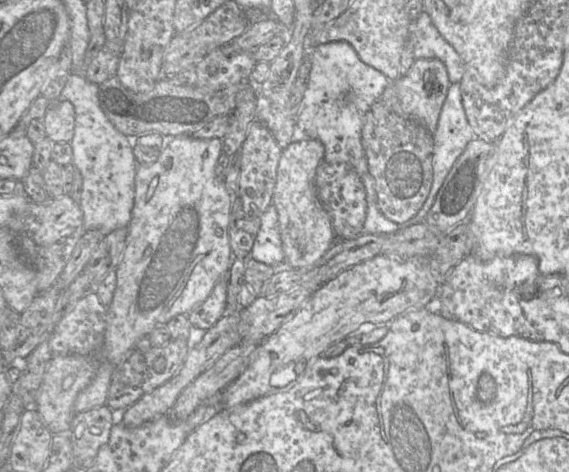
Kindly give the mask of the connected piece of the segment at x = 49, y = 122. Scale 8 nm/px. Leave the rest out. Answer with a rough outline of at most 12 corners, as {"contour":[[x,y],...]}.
{"contour":[[59,99],[43,124],[54,143],[70,143],[75,109]]}

